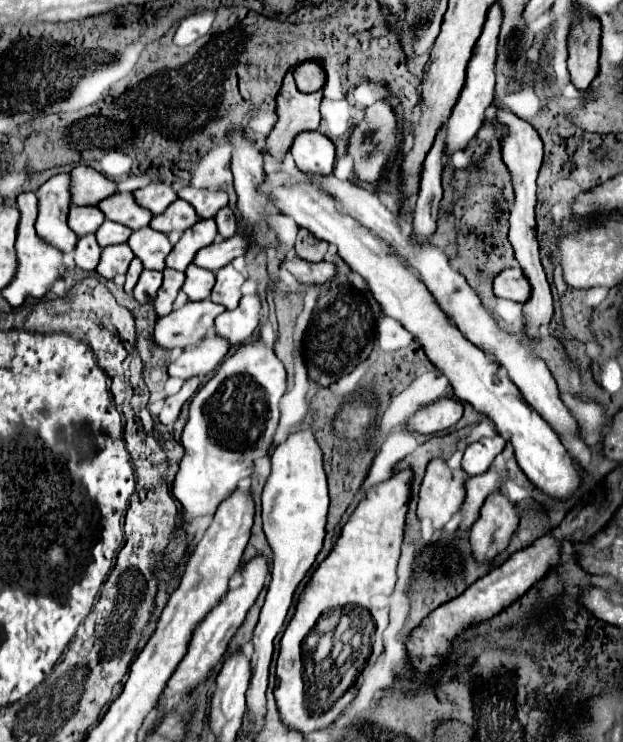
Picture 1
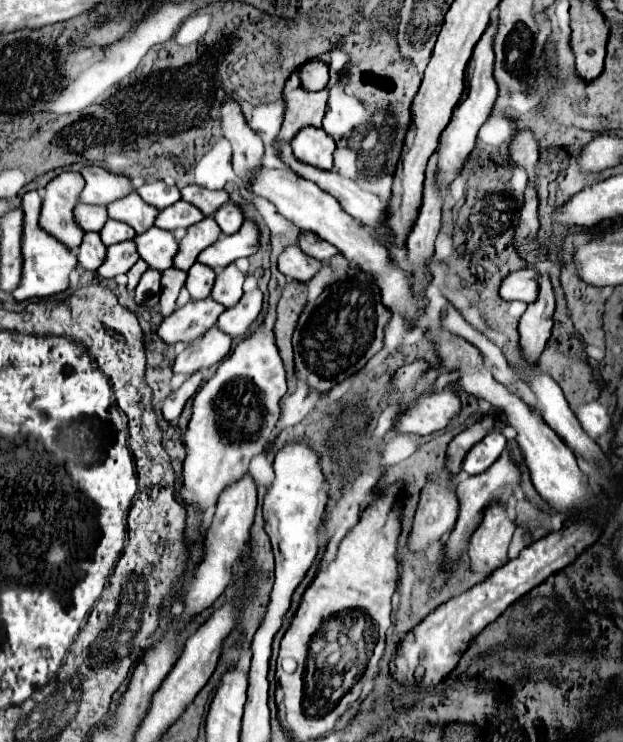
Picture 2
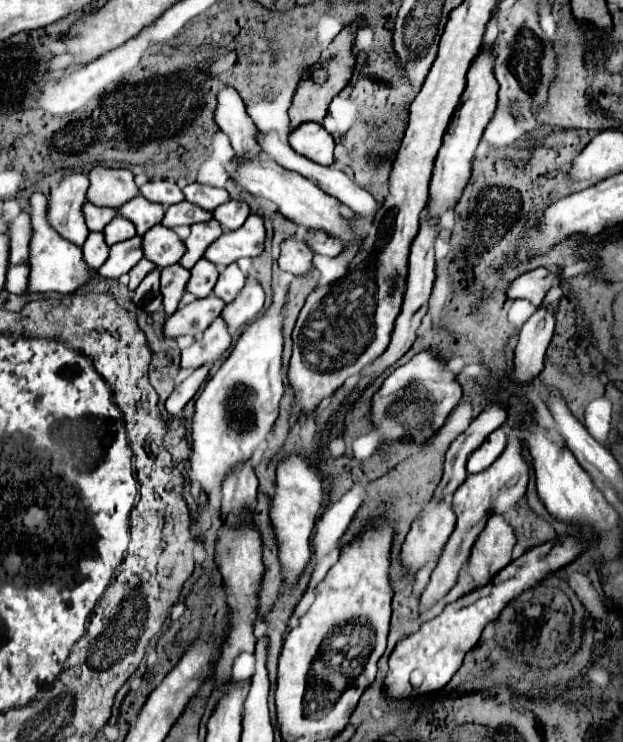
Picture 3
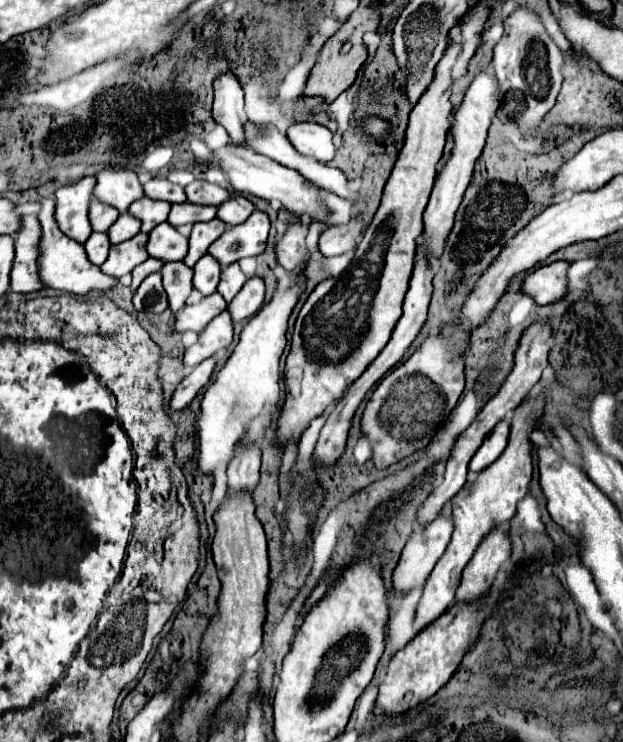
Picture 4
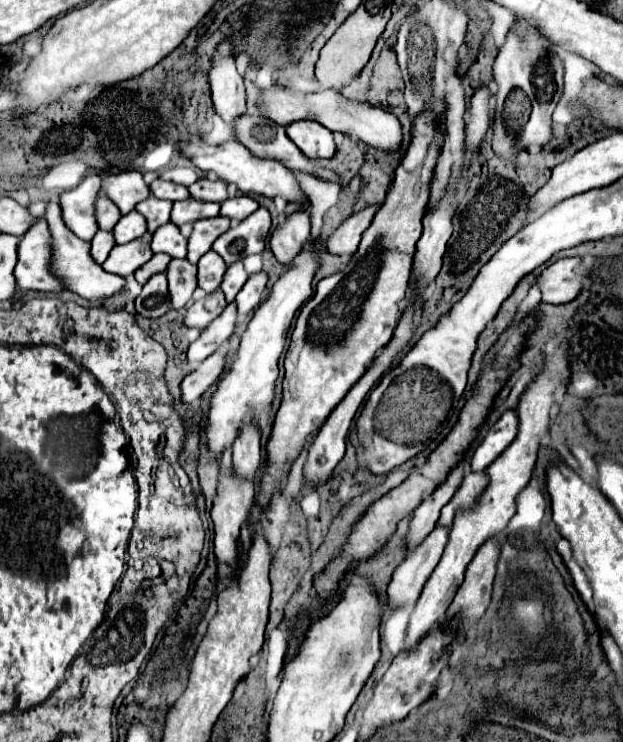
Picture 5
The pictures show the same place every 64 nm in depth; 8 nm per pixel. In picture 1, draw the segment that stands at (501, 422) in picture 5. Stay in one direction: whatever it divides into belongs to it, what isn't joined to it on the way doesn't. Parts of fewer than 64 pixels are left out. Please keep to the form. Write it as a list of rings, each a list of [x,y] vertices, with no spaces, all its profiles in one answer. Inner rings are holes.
[[[496,434],[492,438],[480,438],[478,442],[472,442],[466,450],[464,450],[464,458],[462,458],[462,468],[466,474],[470,476],[478,476],[484,474],[492,460],[502,452],[506,440]]]

